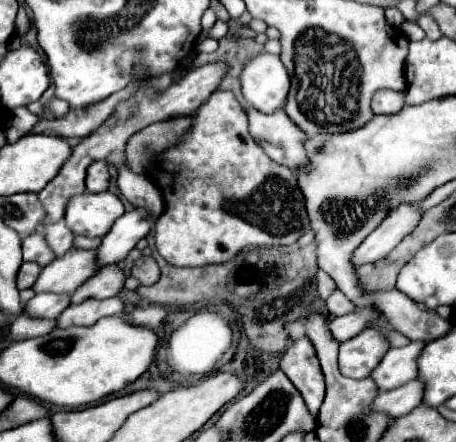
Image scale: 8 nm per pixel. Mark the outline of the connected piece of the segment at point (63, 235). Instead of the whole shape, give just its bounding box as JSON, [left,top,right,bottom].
[42,221,74,257]

